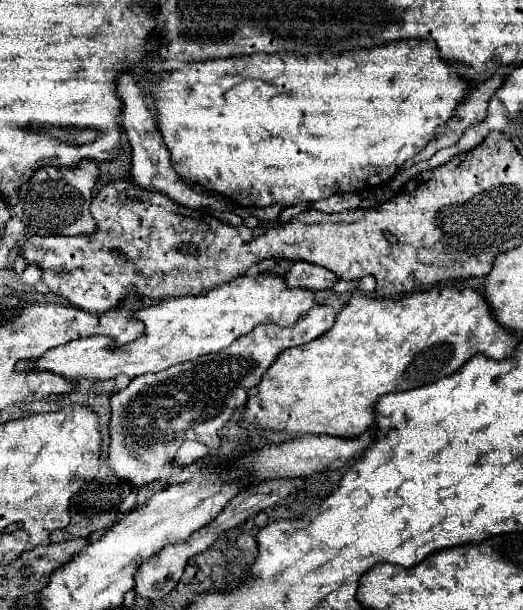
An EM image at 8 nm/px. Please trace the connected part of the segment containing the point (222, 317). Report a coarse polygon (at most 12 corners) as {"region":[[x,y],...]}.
{"region":[[278,274],[138,310],[142,338],[48,350],[70,380],[134,378],[228,348],[260,324],[294,326],[316,292]]}

